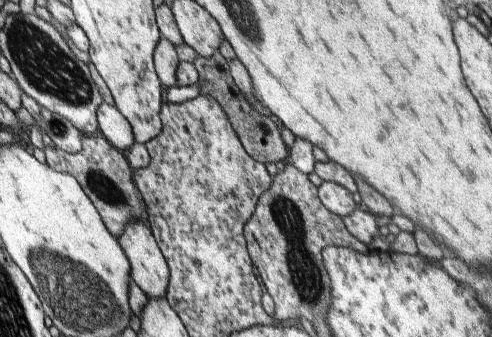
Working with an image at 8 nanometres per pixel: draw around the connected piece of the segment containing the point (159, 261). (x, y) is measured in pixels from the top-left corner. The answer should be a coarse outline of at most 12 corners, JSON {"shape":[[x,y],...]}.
{"shape":[[136,219],[116,239],[131,279],[164,298],[170,269],[151,226]]}

